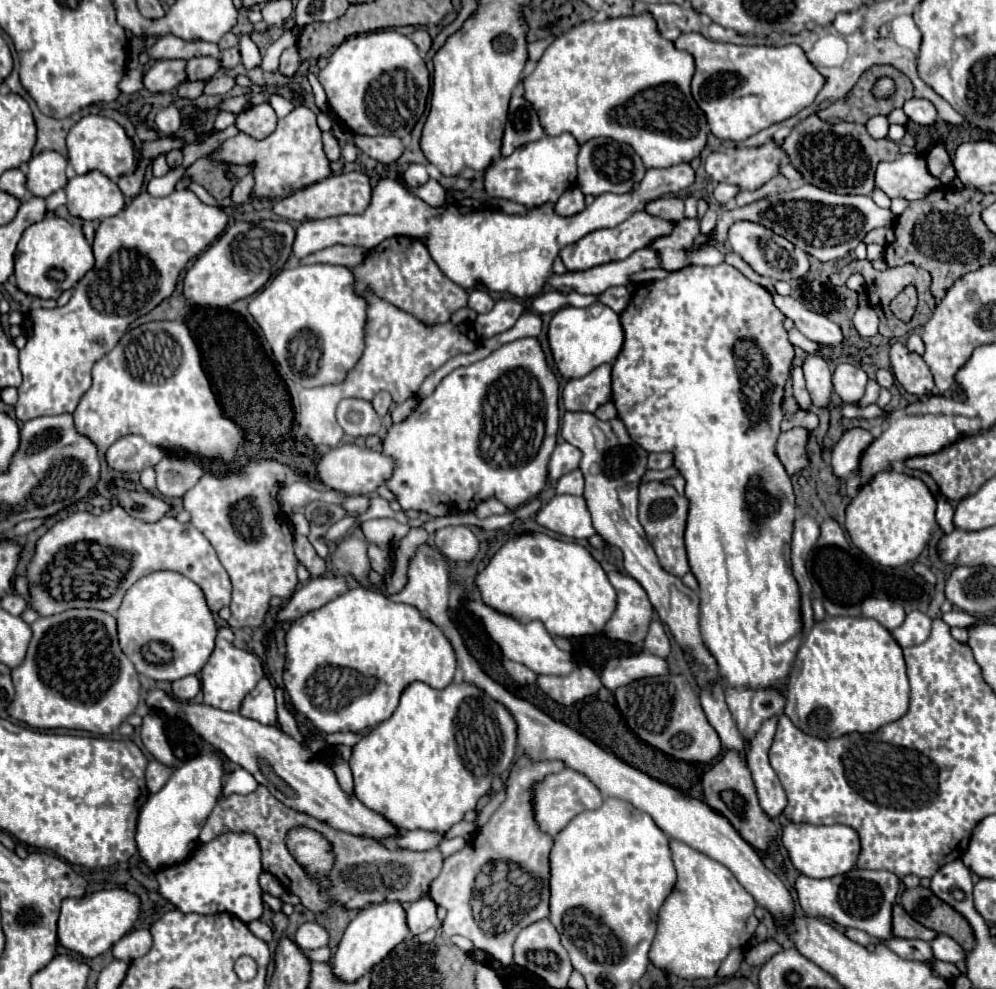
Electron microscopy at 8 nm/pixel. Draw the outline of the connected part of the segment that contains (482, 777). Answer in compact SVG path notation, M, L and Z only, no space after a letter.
M413 682L401 696L401 702L397 706L397 710L393 712L393 716L385 722L381 722L373 732L369 732L359 744L355 744L349 766L353 772L353 780L355 780L355 796L359 798L359 802L363 802L369 810L375 810L377 814L383 814L383 818L387 818L387 822L391 822L393 826L399 826L399 830L427 830L427 832L447 832L453 824L461 822L465 812L475 810L477 802L481 796L487 794L491 782L493 782L493 774L503 774L505 770L509 770L513 756L515 756L515 744L517 744L517 734L515 734L515 720L511 718L509 710L487 698L479 688L471 686L471 684L449 684L445 690L433 690L423 682Z

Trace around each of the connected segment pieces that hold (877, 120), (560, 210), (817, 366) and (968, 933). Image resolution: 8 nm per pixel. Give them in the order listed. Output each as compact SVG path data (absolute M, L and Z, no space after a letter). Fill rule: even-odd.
M873 116L869 118L865 128L867 128L867 134L871 134L871 138L885 138L889 130L889 122L885 116Z
M571 188L567 190L557 202L555 202L555 212L559 216L575 216L579 212L585 210L585 202L583 202L583 192L579 188Z
M807 356L803 362L803 372L805 372L807 390L809 390L813 406L829 408L831 394L833 394L833 382L831 382L831 370L827 362L821 356Z
M917 886L913 890L905 890L901 896L901 906L925 928L955 938L965 952L973 950L975 938L969 922L949 904L941 902L929 888Z

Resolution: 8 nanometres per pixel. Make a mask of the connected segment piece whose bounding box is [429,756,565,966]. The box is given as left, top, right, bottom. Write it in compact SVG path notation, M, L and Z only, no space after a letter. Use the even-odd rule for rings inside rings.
M521 756L521 760L513 766L505 782L507 798L503 800L503 804L481 828L481 832L471 842L467 842L465 848L461 848L459 852L455 852L453 856L445 860L441 874L431 882L429 896L435 900L437 906L443 906L447 910L447 916L443 920L443 934L445 936L461 934L469 938L477 950L491 954L505 966L513 964L513 944L519 930L549 916L547 880L549 880L549 850L551 850L553 838L539 832L539 828L535 826L533 808L531 808L531 786L543 776L551 772L559 772L563 768L565 766L559 760L529 762L525 756Z

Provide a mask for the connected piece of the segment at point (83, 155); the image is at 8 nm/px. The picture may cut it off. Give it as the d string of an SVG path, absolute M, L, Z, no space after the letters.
M93 114L83 116L67 134L67 150L69 150L69 162L77 174L99 170L107 178L117 180L123 174L133 174L137 168L133 142L125 134L123 126L117 124L113 118Z

